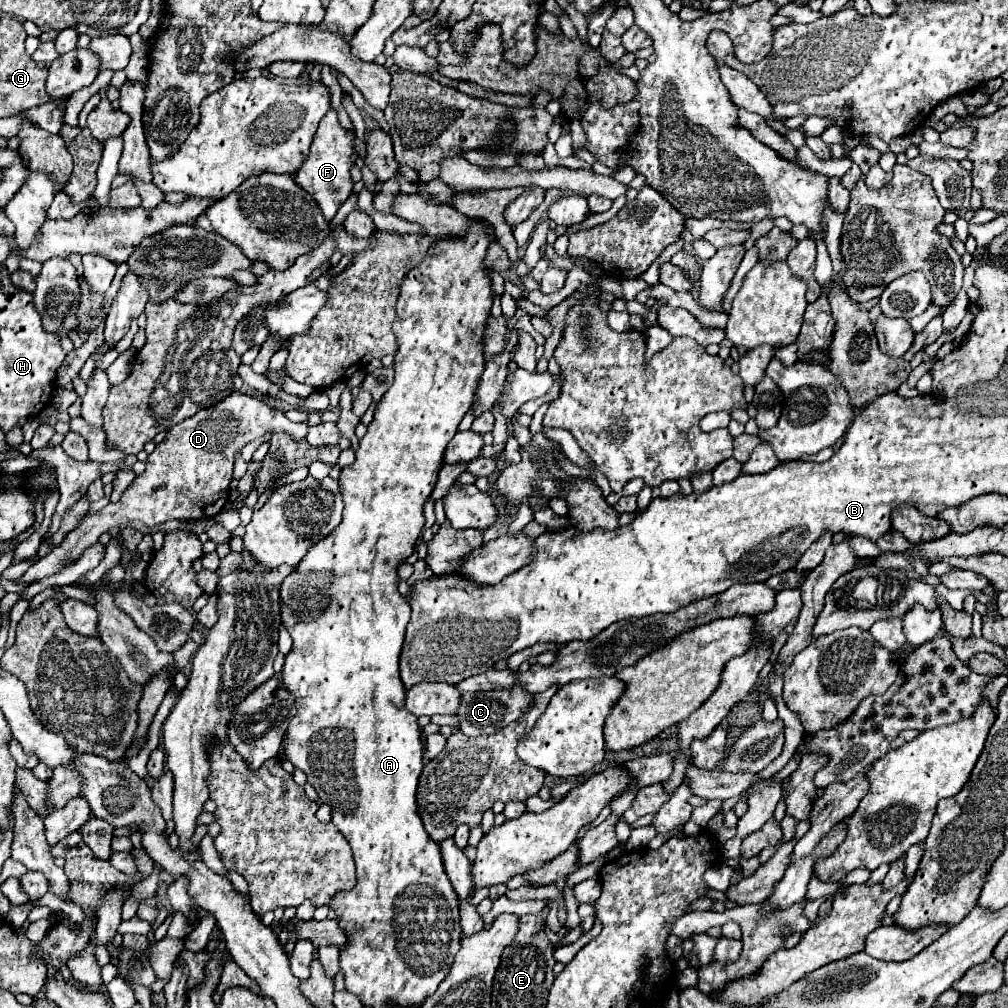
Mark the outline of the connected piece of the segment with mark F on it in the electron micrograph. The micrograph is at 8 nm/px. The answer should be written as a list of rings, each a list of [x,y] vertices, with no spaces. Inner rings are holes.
[[[330,110],[320,122],[320,128],[314,136],[314,142],[312,142],[312,148],[310,148],[310,154],[308,154],[306,162],[302,164],[302,168],[294,176],[294,182],[318,202],[318,206],[322,208],[322,214],[326,216],[326,220],[334,218],[338,208],[346,202],[346,198],[352,192],[350,168],[356,160],[356,150],[352,146],[352,140],[354,140],[354,134],[344,130],[340,126],[338,118],[336,118],[336,112]]]

